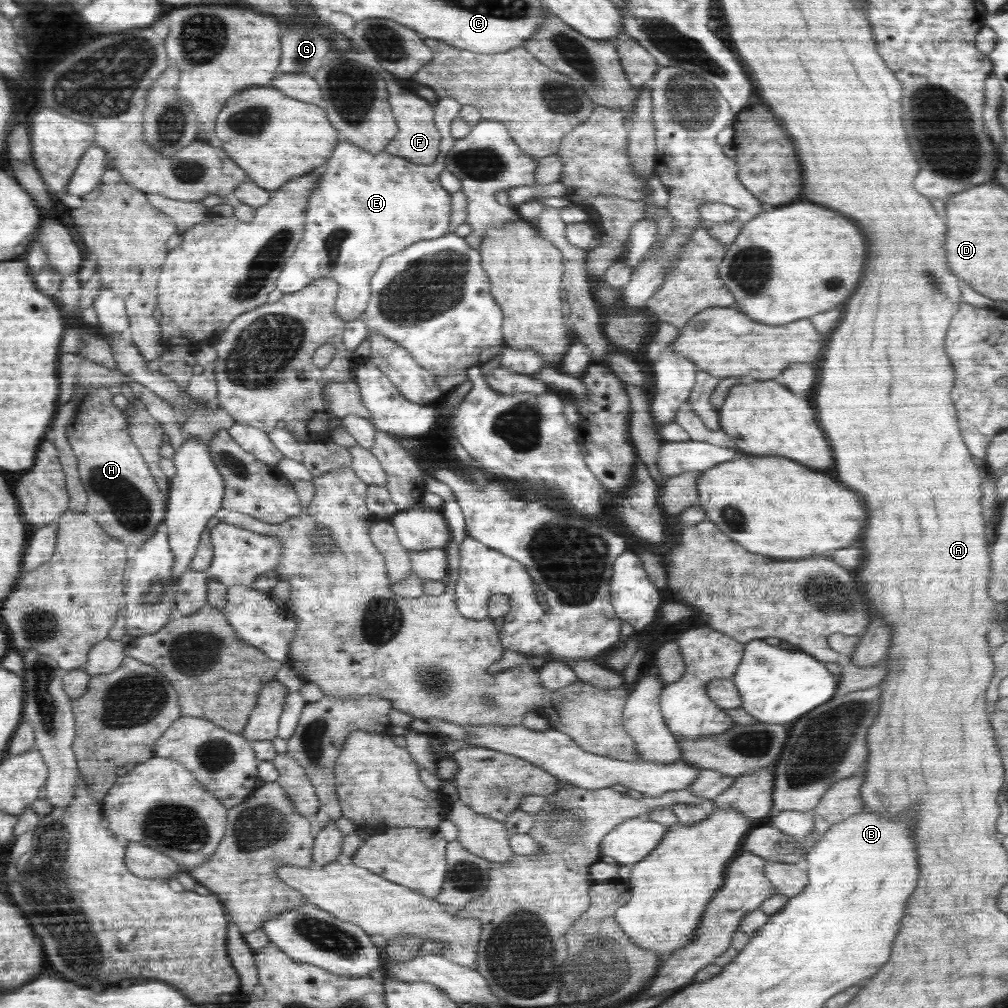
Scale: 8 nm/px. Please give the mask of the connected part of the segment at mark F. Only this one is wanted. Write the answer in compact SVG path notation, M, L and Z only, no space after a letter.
M406 90L401 95L390 95L389 99L400 130L396 137L392 138L392 142L385 152L404 158L409 163L421 163L428 166L434 164L441 154L441 133L437 129L436 120L433 118L434 105L420 95L410 94Z

